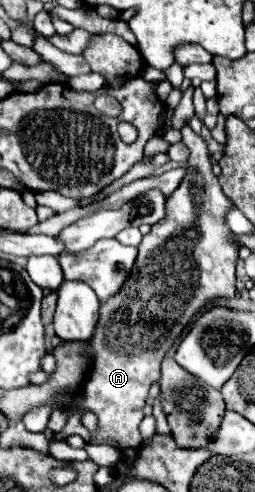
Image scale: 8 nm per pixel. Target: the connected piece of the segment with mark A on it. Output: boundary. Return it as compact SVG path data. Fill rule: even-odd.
M189 126L181 130L183 144L191 150L189 166L179 188L165 202L165 218L151 226L151 232L143 236L139 244L139 256L135 268L127 284L123 284L123 292L119 296L101 304L99 324L91 338L95 348L95 362L85 388L83 406L97 414L99 428L87 430L79 414L73 412L65 424L65 428L53 434L53 440L65 440L71 434L79 434L87 444L109 444L115 448L137 448L141 444L139 422L143 420L143 406L149 394L149 386L161 378L161 362L167 350L173 346L177 336L187 328L191 318L209 302L217 298L233 298L235 296L235 264L239 258L239 244L235 242L235 234L229 230L225 222L225 214L235 204L223 194L217 176L211 170L211 160L207 152L207 144L199 134L195 134Z

